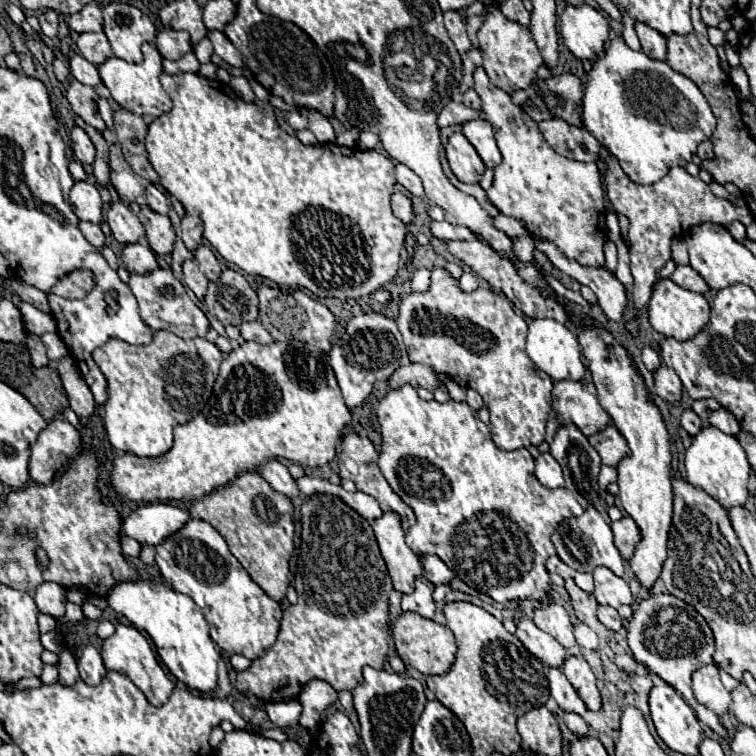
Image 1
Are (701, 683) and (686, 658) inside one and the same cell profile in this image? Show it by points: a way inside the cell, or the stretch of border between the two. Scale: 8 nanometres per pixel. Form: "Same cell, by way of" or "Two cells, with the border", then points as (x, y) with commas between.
Two cells, with the border (715, 665), (708, 664), (698, 668), (691, 677), (691, 689), (694, 691), (696, 700), (719, 717)

